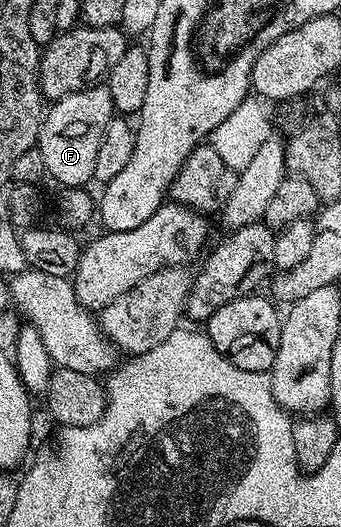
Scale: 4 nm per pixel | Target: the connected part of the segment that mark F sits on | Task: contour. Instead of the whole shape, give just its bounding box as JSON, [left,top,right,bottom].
[38,86,114,188]

